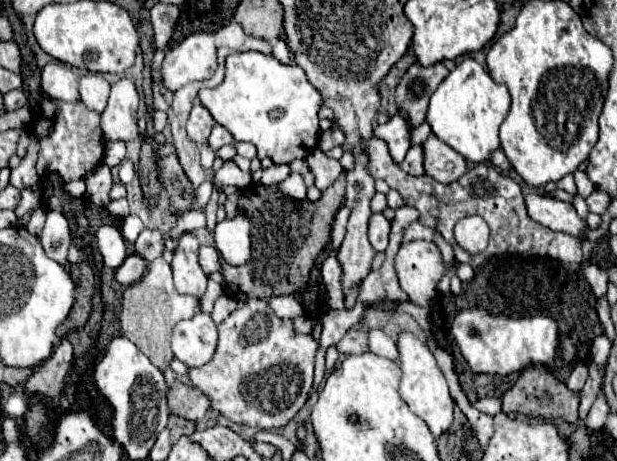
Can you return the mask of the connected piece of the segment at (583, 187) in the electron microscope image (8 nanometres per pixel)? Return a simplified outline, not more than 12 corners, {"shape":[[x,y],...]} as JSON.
{"shape":[[576,171],[576,187],[580,197],[588,197],[594,191],[586,171]]}

